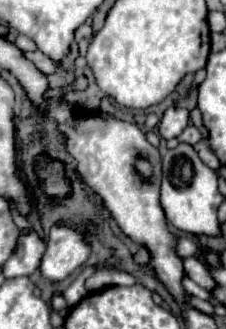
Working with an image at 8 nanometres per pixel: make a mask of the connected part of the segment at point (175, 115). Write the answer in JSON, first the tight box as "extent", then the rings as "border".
{"extent":[158,107,190,139],"border":[[[170,107],[166,109],[160,125],[158,125],[158,131],[164,139],[172,139],[172,137],[178,137],[184,127],[188,125],[188,119],[190,119],[190,113],[188,109],[184,107]]]}

